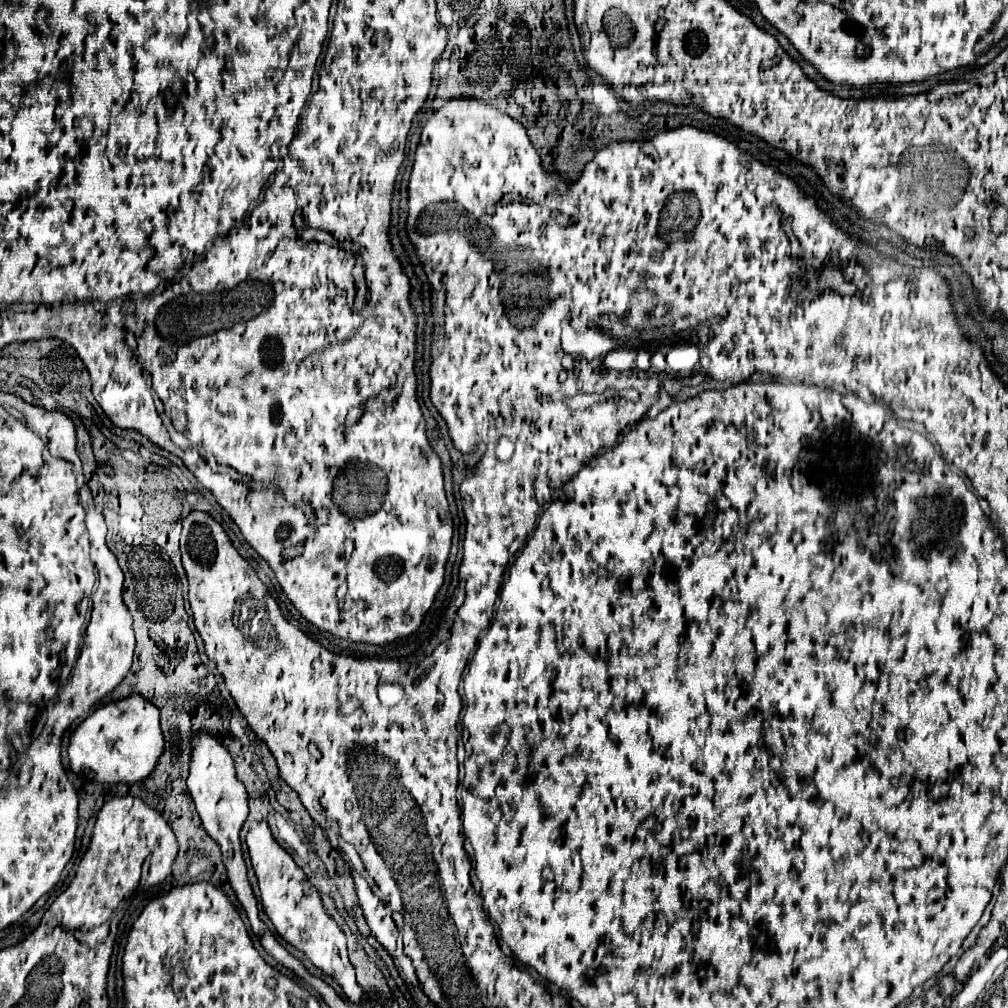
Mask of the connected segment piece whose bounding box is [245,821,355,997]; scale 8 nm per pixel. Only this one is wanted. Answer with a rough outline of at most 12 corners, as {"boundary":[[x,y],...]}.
{"boundary":[[265,821],[247,841],[277,933],[349,997],[345,933]]}

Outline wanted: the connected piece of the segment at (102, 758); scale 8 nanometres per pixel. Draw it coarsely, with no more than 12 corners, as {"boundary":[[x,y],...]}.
{"boundary":[[111,701],[69,735],[71,771],[143,781],[163,753],[159,709]]}

